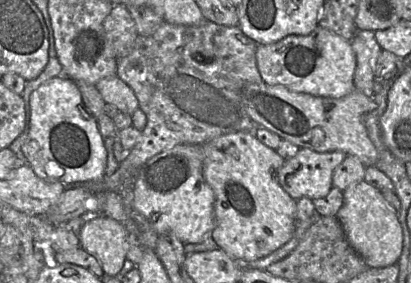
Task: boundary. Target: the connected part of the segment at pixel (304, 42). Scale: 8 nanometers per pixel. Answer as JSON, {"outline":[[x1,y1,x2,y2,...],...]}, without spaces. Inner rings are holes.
{"outline":[[320,26,309,35,289,35,276,43,259,45,256,58,260,75,269,85,283,85,293,92,334,99,343,98,355,89,356,55,351,41]]}

